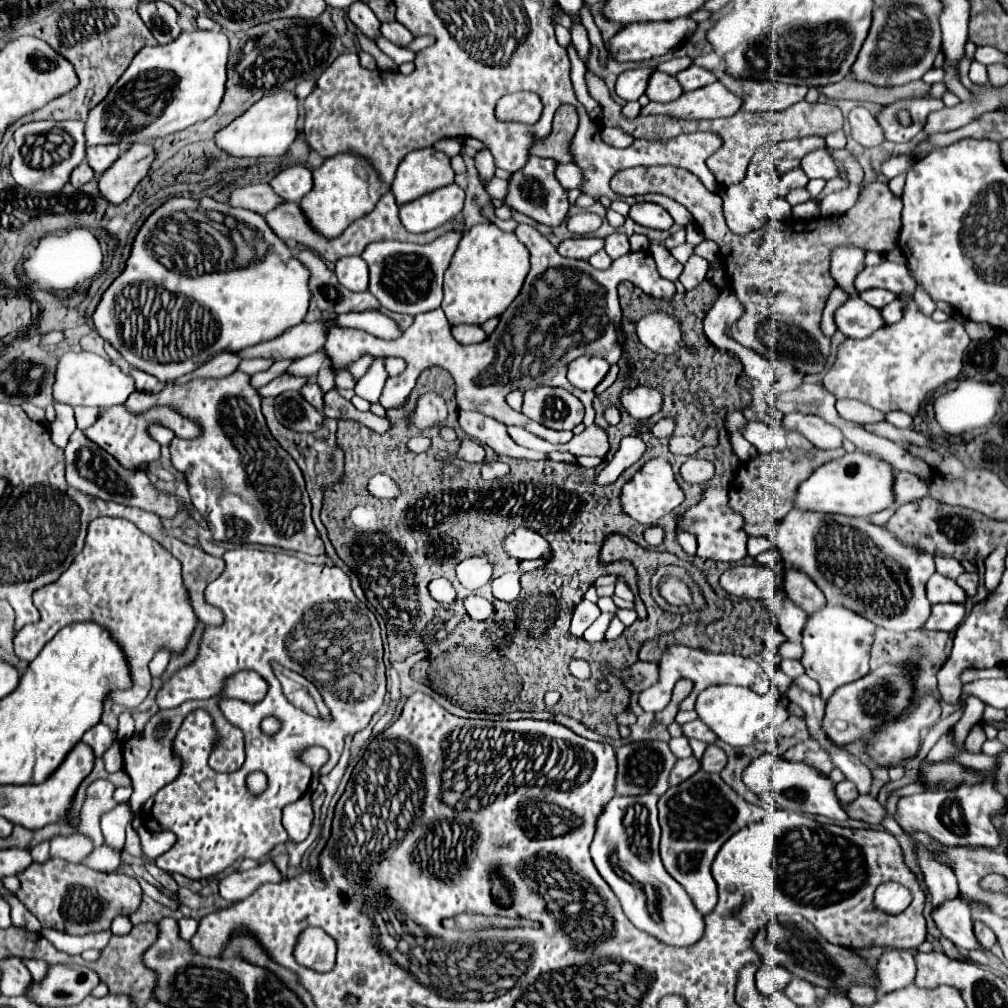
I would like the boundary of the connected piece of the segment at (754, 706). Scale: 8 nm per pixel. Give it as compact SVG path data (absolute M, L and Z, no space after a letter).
M716 685L716 687L704 689L696 701L696 713L700 721L706 723L718 735L720 741L732 747L750 745L758 731L774 727L776 719L778 719L778 725L786 719L786 713L782 709L776 711L776 703L772 701L770 695L760 697L746 687L734 687L734 685Z

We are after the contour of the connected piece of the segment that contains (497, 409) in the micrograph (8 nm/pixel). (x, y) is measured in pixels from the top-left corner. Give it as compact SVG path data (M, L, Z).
M518 225L516 229L516 237L520 239L520 243L524 243L530 251L530 273L522 285L520 295L512 301L512 305L500 315L500 323L494 329L494 333L476 345L460 345L452 333L450 333L450 325L446 321L446 316L442 309L434 309L422 315L414 317L414 323L398 337L392 339L388 343L384 343L384 339L368 335L366 331L356 331L356 329L346 329L346 327L332 327L332 331L328 331L328 339L324 343L324 351L330 359L332 371L346 371L348 363L354 363L358 357L362 357L364 353L374 355L374 357L400 357L406 361L406 369L398 375L388 379L382 397L380 397L380 405L390 411L390 409L400 409L404 407L408 395L414 389L414 383L418 379L418 375L432 365L442 365L442 369L450 371L450 375L454 377L456 383L456 405L458 411L480 411L486 417L492 417L500 423L504 423L506 427L510 425L520 425L526 431L544 439L550 443L566 443L573 433L570 431L552 431L552 429L544 427L531 419L528 419L522 412L514 411L506 403L506 395L514 389L530 389L530 387L540 387L540 385L548 385L548 387L568 387L568 379L566 379L566 369L570 365L570 361L574 361L580 355L590 355L590 357L602 357L606 359L610 365L618 365L622 353L624 353L624 331L622 331L622 309L618 305L618 293L616 287L622 281L630 281L634 287L640 287L646 295L654 297L654 299L670 299L674 295L674 283L666 281L660 277L656 263L652 259L652 255L648 251L636 251L636 253L626 253L618 259L612 261L612 265L606 271L594 269L588 261L576 261L576 259L566 259L562 257L556 247L544 237L540 235L534 227L530 225Z

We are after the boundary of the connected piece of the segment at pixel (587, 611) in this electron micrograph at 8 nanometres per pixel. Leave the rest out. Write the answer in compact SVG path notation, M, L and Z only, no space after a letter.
M584 599L584 601L576 607L576 611L574 611L570 631L572 631L576 637L582 637L584 631L586 631L598 617L600 617L600 609L598 609L598 605Z

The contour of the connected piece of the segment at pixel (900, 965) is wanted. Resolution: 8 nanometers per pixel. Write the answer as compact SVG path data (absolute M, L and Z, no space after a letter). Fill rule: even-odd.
M888 951L878 959L876 965L878 975L878 993L892 993L914 985L916 965L914 955L910 951Z

